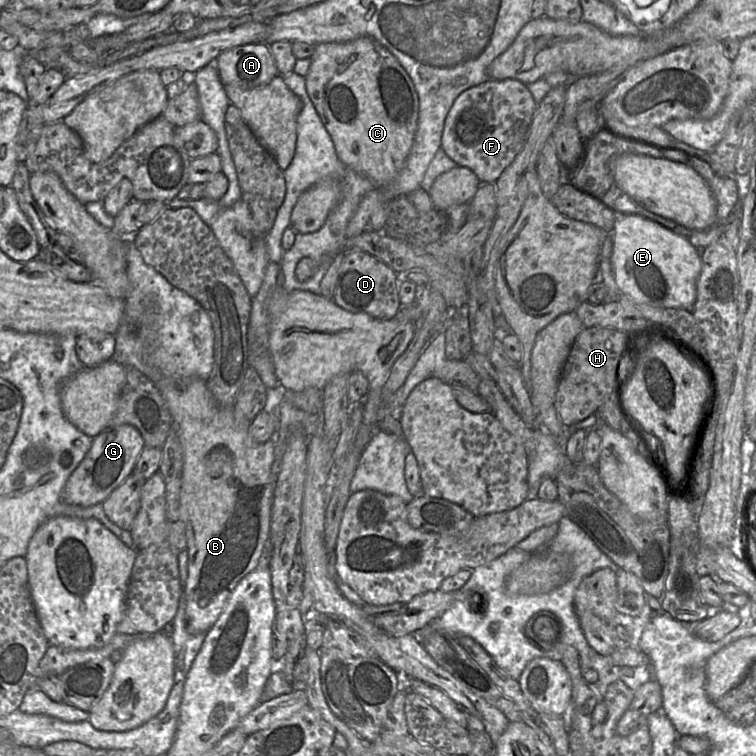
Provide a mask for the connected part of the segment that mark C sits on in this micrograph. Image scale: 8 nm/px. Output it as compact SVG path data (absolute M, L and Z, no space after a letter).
M367 36L343 43L319 43L304 78L341 162L371 179L377 188L393 185L412 148L419 116L416 89L397 58Z

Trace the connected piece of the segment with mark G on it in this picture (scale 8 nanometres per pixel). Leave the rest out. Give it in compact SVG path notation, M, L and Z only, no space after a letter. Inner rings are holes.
M131 425L110 427L93 438L92 446L68 478L62 498L71 505L90 507L103 503L133 472L135 463L145 448L139 431Z

